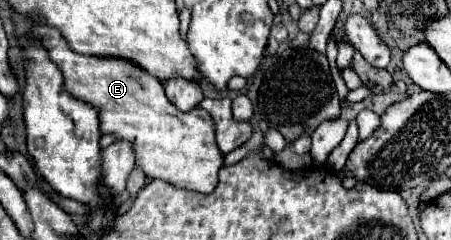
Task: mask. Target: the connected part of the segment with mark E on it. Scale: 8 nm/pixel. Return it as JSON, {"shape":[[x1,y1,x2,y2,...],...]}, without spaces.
{"shape":[[35,27,35,39,39,39,49,51,49,59,61,69,63,91,99,111,101,135,113,133,117,141,131,143,135,165,143,169,147,179,161,179,175,187,199,193,211,193,215,189,223,155,215,143,215,129,205,109,195,107,187,113,179,111,163,93,159,79,129,59,67,51,67,43,57,29]]}

